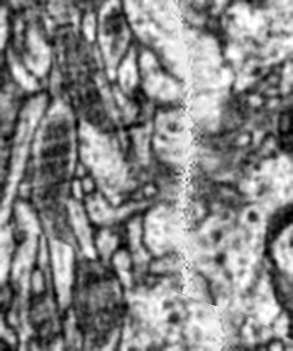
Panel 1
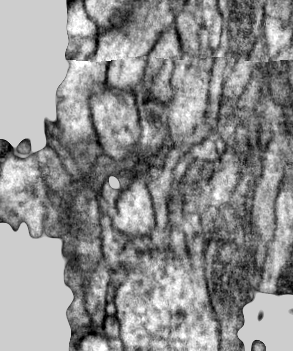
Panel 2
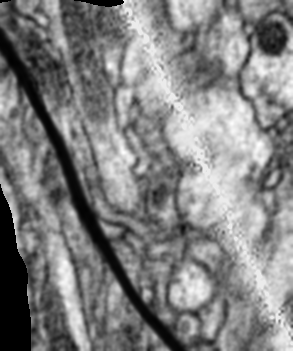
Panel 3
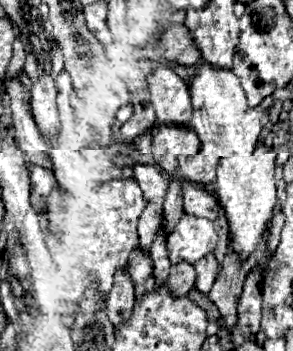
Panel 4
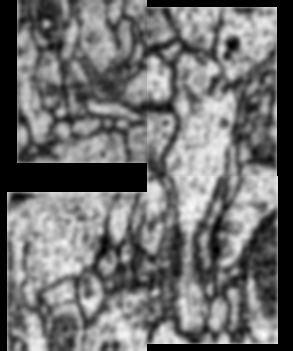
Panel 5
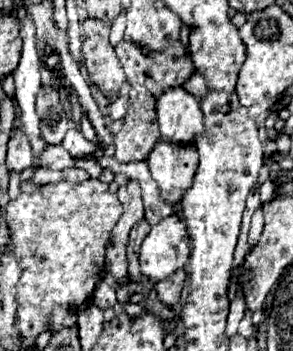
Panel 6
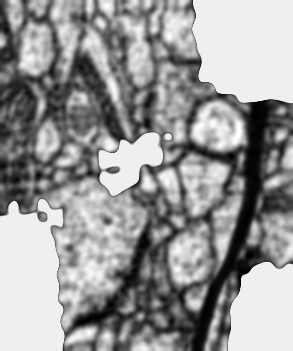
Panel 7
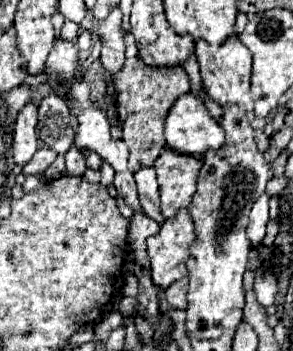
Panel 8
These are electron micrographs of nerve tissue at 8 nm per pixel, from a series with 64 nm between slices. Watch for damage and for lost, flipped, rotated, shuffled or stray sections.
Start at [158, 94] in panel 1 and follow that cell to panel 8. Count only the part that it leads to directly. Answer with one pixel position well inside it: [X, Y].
[190, 129]

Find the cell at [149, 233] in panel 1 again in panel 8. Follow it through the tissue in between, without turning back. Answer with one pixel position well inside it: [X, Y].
[169, 250]

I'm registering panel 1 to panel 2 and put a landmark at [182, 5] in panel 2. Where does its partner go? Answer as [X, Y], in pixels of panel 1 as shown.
[133, 30]

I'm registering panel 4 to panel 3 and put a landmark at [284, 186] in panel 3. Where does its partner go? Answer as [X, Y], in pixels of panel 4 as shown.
[292, 164]

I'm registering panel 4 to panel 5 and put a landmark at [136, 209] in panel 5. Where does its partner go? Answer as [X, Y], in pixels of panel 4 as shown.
[162, 225]

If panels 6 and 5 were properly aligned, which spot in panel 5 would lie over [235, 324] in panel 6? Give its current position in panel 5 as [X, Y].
[213, 279]

